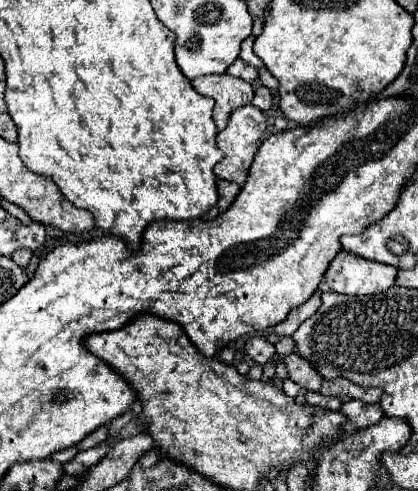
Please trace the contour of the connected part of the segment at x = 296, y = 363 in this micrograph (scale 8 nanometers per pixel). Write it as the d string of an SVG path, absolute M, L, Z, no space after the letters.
M290 353L290 355L284 357L284 365L288 369L288 377L296 385L300 385L302 389L308 389L308 391L318 391L320 389L320 385L322 385L320 375L316 375L316 371L312 371L310 363L306 363L304 359Z

